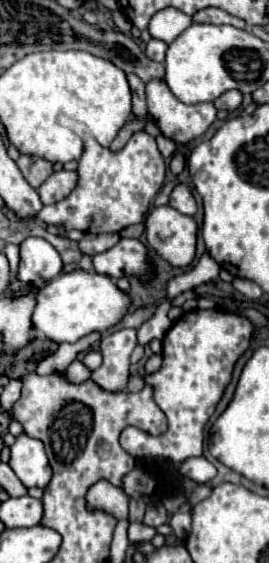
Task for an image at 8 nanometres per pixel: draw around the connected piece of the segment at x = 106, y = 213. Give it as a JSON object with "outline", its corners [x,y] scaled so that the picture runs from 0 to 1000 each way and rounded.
{"outline":[[[502,234],[465,263],[428,274],[405,263],[375,263],[338,242],[323,242],[316,270],[309,281],[294,281],[286,306],[294,330],[279,330],[279,337],[227,359],[160,366],[145,391],[167,398],[234,398],[249,409],[286,405],[309,412],[405,416],[539,391],[561,355],[613,320],[613,284],[576,245],[539,234]]]}

